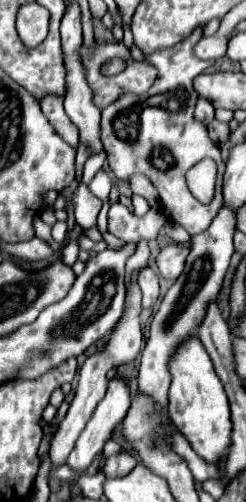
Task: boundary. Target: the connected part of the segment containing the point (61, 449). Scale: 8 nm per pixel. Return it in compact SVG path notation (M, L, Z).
M133 270L131 274L131 282L127 286L127 294L125 294L125 310L121 320L117 322L115 330L111 332L109 340L105 342L105 346L97 352L87 356L87 360L83 362L81 370L79 370L79 382L77 382L77 394L73 404L69 406L69 412L65 416L65 420L59 424L59 430L55 432L53 440L51 440L51 460L53 460L53 468L59 468L61 464L65 464L69 452L73 450L73 444L77 440L77 436L81 434L81 428L85 428L89 416L93 414L93 408L97 406L97 402L105 396L107 390L107 372L119 368L121 364L127 364L131 360L137 358L137 354L141 352L143 346L143 332L139 326L139 314L141 314L141 288L137 284L137 276L141 270Z

